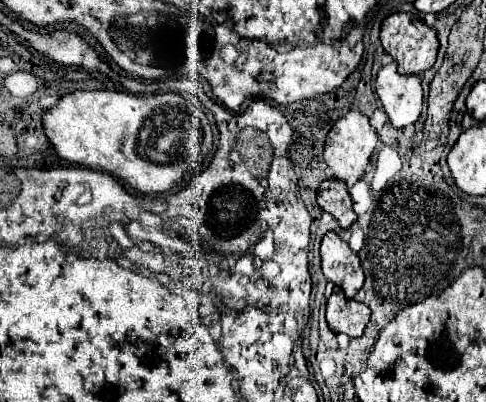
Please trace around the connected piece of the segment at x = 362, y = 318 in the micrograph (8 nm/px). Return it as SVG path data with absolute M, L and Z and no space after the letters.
M339 286L333 288L333 294L327 300L327 324L333 332L343 332L351 338L357 338L363 334L369 316L371 310L367 308L367 304L347 300L343 290L339 290Z

